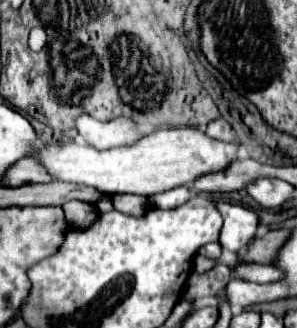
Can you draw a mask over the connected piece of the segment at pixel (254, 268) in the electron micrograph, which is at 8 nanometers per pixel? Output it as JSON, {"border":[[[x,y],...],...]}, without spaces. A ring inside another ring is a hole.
{"border":[[[237,263],[237,267],[233,265],[233,271],[237,277],[243,279],[251,279],[255,283],[271,283],[279,279],[279,269],[273,265],[255,265],[255,263]]]}

